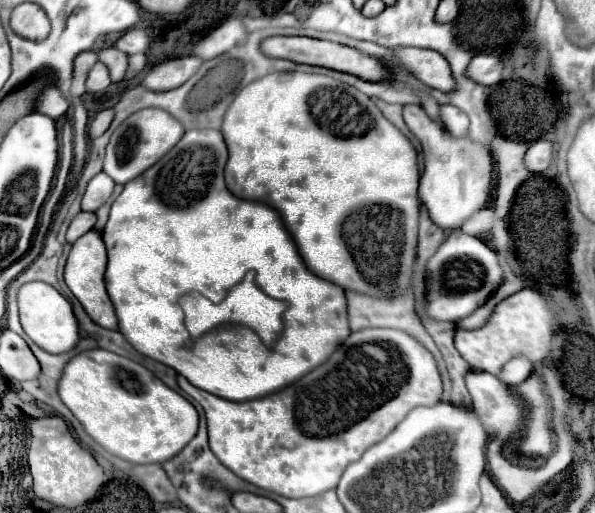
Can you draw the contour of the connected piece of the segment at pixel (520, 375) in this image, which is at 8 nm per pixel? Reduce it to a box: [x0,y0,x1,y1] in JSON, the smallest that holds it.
[502,357,534,387]

